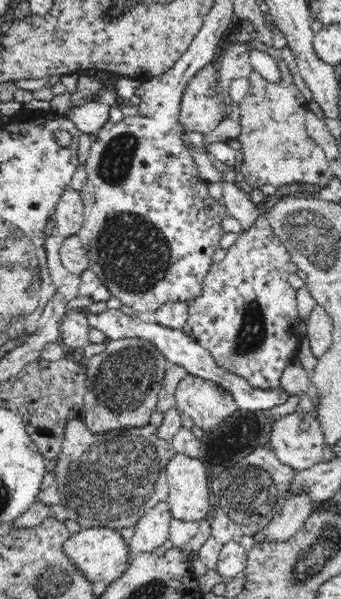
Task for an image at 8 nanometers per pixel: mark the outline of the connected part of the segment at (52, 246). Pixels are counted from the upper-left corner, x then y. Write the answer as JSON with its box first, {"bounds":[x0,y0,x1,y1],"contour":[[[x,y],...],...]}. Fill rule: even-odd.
{"bounds":[45,233,80,301],"contour":[[[54,233],[47,235],[45,246],[47,246],[48,274],[51,277],[54,287],[53,291],[61,294],[70,301],[78,294],[80,276],[67,271],[60,259],[60,246],[66,238],[63,235]]]}

